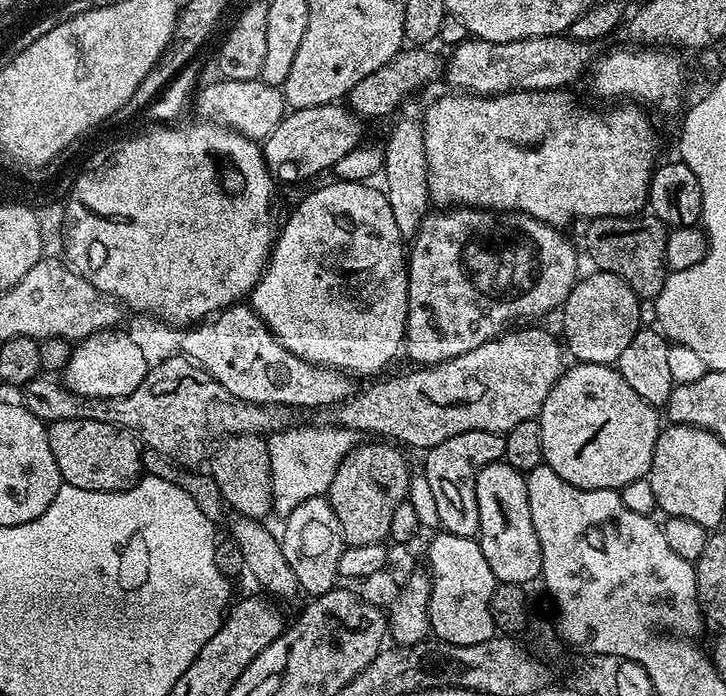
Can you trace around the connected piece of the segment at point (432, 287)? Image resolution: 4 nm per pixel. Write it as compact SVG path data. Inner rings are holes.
M453 207L451 210L429 211L423 219L415 239L411 241L410 251L406 256L408 269L408 325L404 328L403 351L408 351L408 356L416 366L441 364L450 358L458 358L470 350L477 349L484 342L490 342L495 336L502 336L513 326L523 325L525 322L536 322L539 316L552 312L561 307L570 290L576 285L576 248L564 237L565 233L553 224L542 222L525 212L494 212L483 208Z

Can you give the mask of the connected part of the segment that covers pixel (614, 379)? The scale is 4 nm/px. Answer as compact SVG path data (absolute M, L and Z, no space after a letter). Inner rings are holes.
M573 363L560 373L558 382L554 382L550 394L546 394L546 402L542 402L538 419L542 426L544 463L554 470L554 474L579 488L619 490L630 482L643 480L652 465L654 446L662 427L656 412L659 411L644 401L615 367Z

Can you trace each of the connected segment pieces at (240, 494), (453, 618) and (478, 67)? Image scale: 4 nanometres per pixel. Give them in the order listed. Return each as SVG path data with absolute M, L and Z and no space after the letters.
M245 434L227 437L211 453L210 464L211 460L210 474L214 482L218 482L218 490L222 494L224 503L231 511L233 508L233 513L261 522L267 521L268 515L270 517L273 515L270 454L268 441L263 435Z
M440 530L428 544L426 571L432 578L428 617L431 635L437 640L458 646L474 646L474 642L486 642L497 635L498 629L490 614L490 598L498 581L482 554L479 539L459 536Z
M567 34L559 36L535 36L522 38L514 42L486 42L469 38L451 49L452 57L446 60L446 80L448 76L449 89L459 90L464 94L474 96L501 96L504 92L547 92L549 90L564 90L580 75L587 73L593 67L594 50L592 44L583 44Z

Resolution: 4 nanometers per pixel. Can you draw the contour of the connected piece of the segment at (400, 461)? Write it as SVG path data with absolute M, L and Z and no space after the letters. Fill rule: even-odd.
M392 442L357 443L338 466L334 482L330 482L326 498L338 514L342 538L349 548L384 544L389 539L390 522L398 504L408 500L410 471L408 460ZM400 451L400 452L399 452Z

